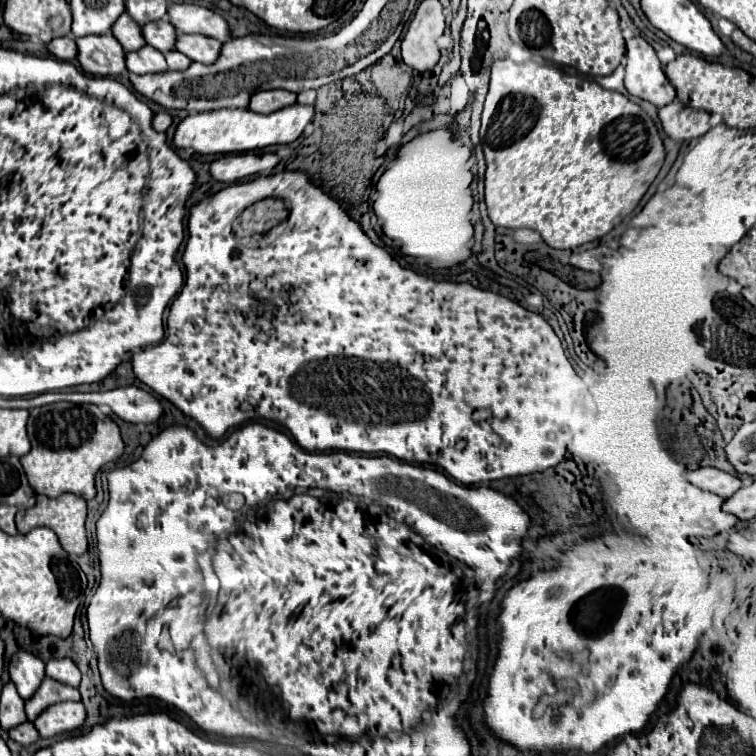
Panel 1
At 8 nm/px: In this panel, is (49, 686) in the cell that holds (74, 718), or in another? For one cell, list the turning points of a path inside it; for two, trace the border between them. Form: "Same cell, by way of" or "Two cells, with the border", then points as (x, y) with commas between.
Two cells, with the border (32, 722), (35, 720), (35, 717), (39, 716), (39, 713), (43, 712), (43, 709), (48, 708), (48, 706), (51, 706), (56, 702), (81, 701)

